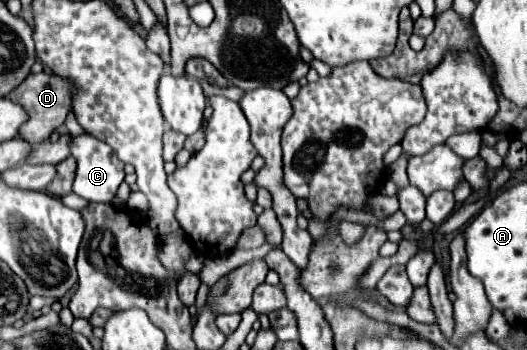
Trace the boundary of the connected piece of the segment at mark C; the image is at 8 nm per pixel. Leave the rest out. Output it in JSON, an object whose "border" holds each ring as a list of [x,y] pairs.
{"border":[[[71,135],[69,151],[77,159],[77,177],[73,183],[73,193],[77,193],[93,203],[111,203],[117,193],[117,187],[125,179],[123,163],[115,157],[113,149],[109,149],[109,145],[105,145],[103,141],[97,141],[95,137]]]}

